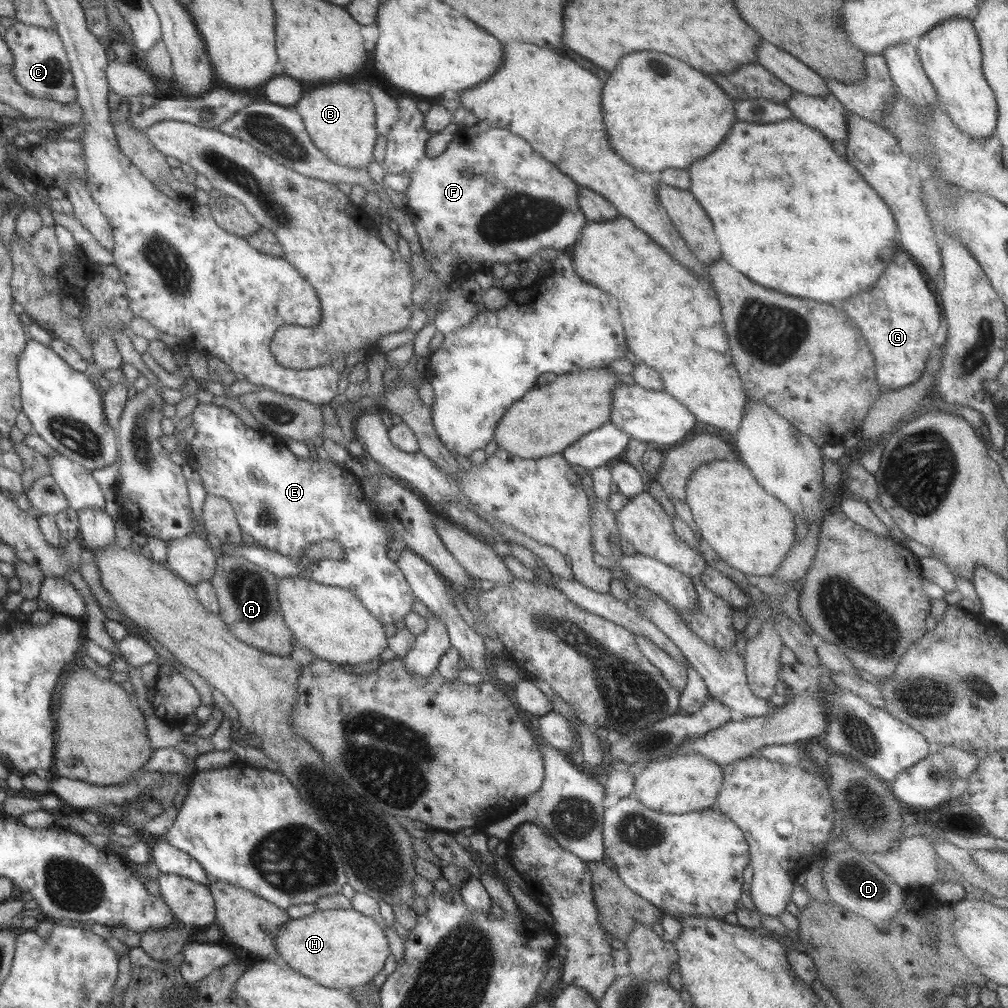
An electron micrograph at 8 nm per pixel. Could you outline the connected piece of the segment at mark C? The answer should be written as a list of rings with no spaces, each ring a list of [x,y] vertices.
[[[17,21],[4,34],[6,45],[14,57],[11,73],[16,82],[34,98],[55,100],[62,104],[72,104],[77,100],[77,90],[67,53],[55,29],[46,30]]]

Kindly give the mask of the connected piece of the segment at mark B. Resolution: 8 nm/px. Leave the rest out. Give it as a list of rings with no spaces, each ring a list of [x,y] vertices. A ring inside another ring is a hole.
[[[346,81],[323,83],[304,94],[294,105],[302,117],[312,142],[336,164],[348,168],[367,168],[373,160],[374,144],[378,138],[375,104],[371,94],[362,92],[362,86],[352,86]]]

